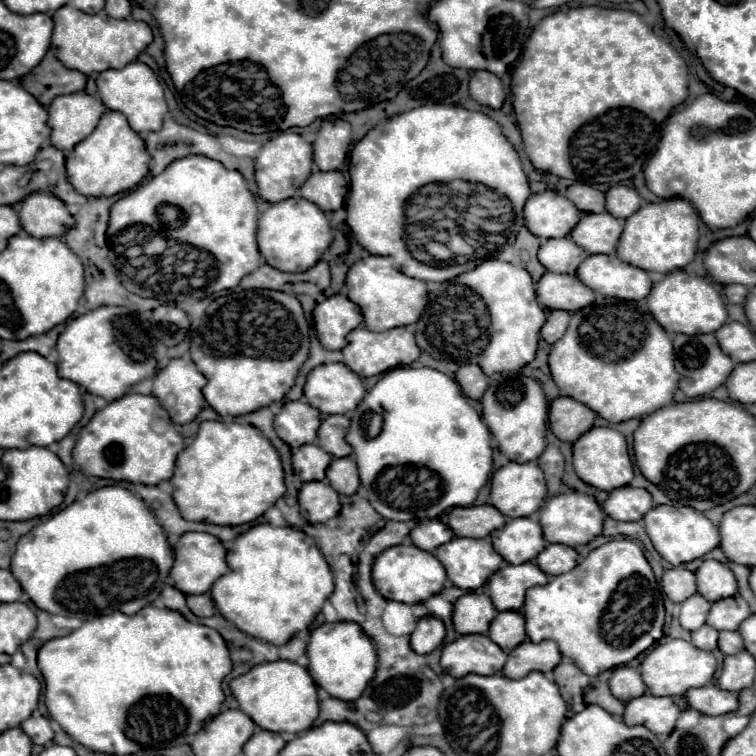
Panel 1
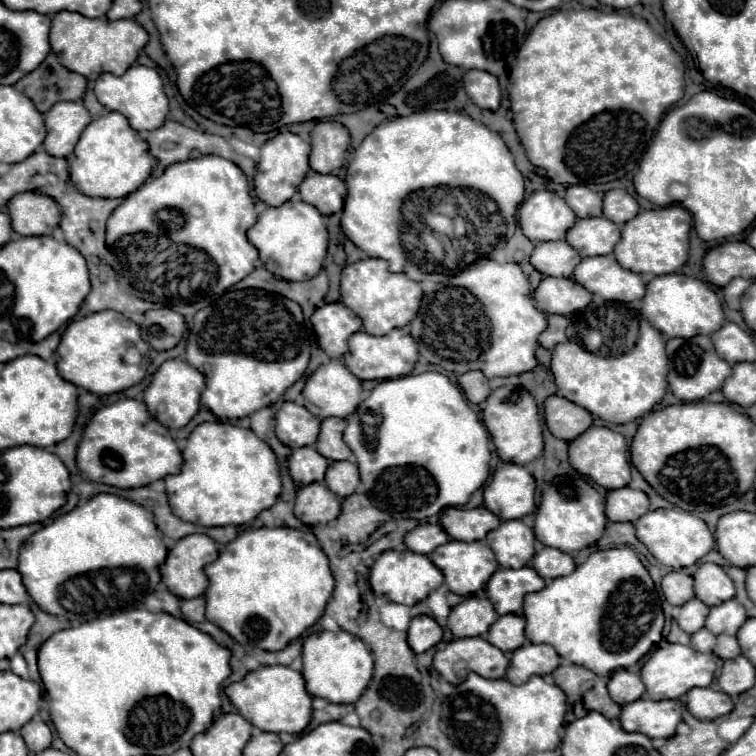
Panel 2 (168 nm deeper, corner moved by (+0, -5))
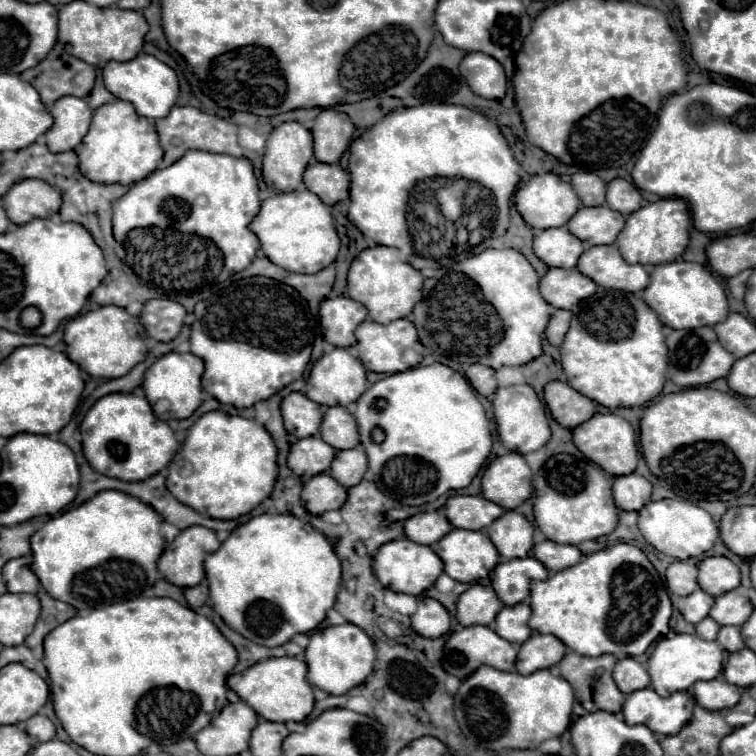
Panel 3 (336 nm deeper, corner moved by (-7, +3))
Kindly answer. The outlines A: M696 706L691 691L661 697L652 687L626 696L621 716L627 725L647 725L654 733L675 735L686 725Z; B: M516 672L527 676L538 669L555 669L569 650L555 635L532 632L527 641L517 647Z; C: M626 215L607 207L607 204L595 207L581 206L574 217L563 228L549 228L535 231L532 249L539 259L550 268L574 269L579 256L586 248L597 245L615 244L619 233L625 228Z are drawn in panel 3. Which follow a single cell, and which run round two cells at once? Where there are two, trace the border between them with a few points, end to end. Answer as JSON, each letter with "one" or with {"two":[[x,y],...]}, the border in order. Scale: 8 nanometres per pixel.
{"A":"one","B":"one","C":{"two":[[567,226],[567,229],[586,247]]}}

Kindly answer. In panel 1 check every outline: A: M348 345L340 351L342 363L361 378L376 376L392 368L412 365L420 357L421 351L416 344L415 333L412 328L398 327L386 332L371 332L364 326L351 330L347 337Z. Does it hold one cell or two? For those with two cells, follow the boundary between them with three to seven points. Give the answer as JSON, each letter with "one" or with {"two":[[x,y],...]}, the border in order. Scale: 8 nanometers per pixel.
{"A":"one"}

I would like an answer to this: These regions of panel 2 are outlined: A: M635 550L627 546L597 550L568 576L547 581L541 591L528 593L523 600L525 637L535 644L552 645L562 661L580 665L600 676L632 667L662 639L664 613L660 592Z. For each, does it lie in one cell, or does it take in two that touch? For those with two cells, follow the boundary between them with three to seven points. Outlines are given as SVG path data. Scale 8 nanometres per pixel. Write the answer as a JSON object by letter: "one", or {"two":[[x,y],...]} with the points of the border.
{"A":"one"}

